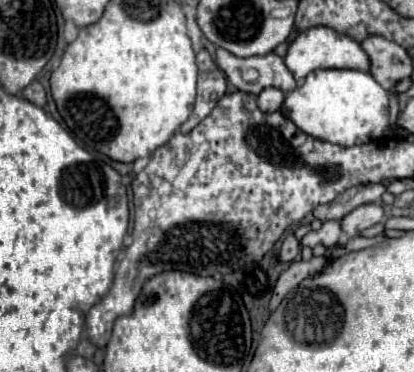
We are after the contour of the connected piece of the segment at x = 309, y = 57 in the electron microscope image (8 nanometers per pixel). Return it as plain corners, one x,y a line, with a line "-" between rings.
312,27
304,33
300,33
294,43
288,47
288,55
284,59
288,69
294,73
296,79
304,79
310,71
316,69
358,69
358,71
370,71
370,57
366,51
362,51
360,43
350,39
348,35
342,35
330,27

